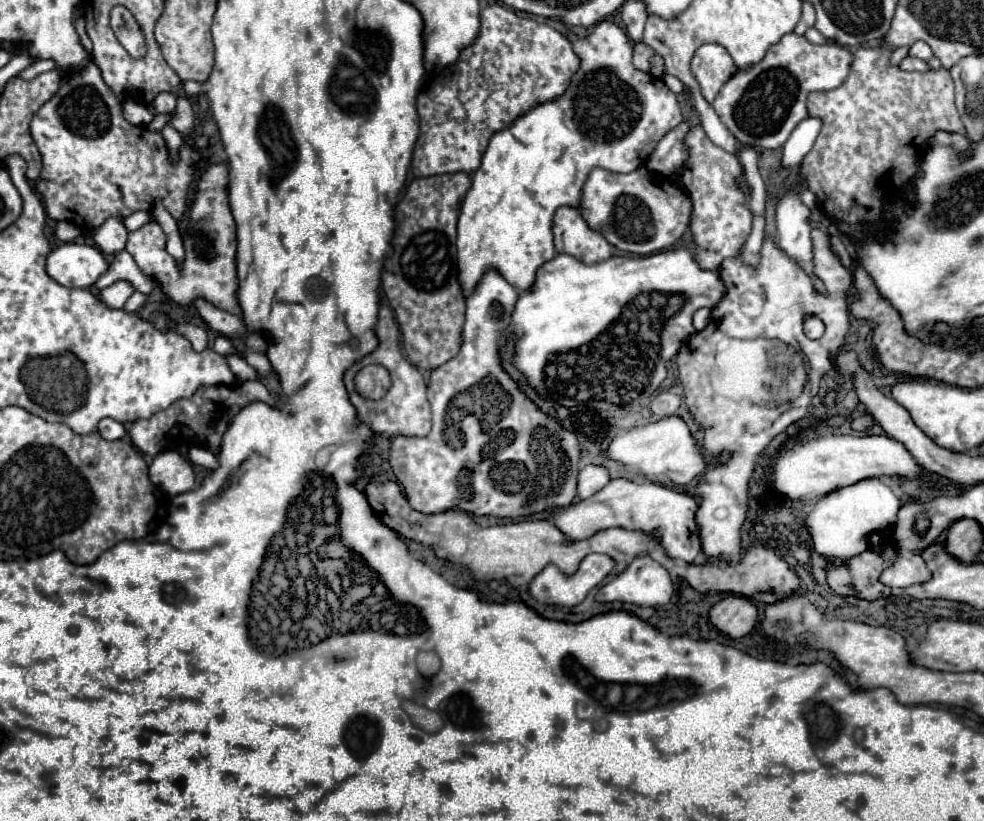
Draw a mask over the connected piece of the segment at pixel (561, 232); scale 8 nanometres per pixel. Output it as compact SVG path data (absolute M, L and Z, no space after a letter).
M559 207L555 211L553 243L557 253L569 253L585 265L605 261L613 255L613 247L585 225L585 219L575 207Z

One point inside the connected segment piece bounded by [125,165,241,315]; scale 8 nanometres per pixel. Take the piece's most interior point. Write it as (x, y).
(209, 271)

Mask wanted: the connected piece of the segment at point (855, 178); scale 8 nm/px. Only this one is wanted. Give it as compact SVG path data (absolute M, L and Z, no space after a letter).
M859 47L857 51L855 51L855 55L853 55L853 65L851 65L851 71L849 71L849 75L847 75L847 79L837 87L837 89L829 89L829 91L813 91L813 93L809 93L809 97L807 97L807 109L809 109L809 115L813 115L813 117L821 117L821 121L823 121L823 127L821 127L821 133L819 133L819 137L817 137L817 141L815 141L815 145L813 145L813 149L805 155L805 159L803 159L803 163L801 163L801 179L807 183L807 187L809 187L809 191L813 191L815 193L815 197L817 197L817 203L819 203L819 209L827 215L827 217L831 217L831 219L843 219L843 221L849 221L849 223L853 223L853 221L881 221L881 209L883 209L883 203L887 203L887 199L891 199L891 197L887 197L887 193L881 193L879 191L879 187L883 185L883 177L885 175L889 175L887 177L887 185L891 185L891 187L895 187L895 193L899 193L899 195L903 195L903 189L909 185L909 181L911 179L915 179L917 175L921 175L921 169L919 169L919 161L921 161L921 153L925 153L925 139L929 139L937 129L945 129L945 131L955 131L955 133L965 133L965 127L961 125L961 117L959 117L959 113L957 113L957 109L955 109L955 101L953 101L953 79L951 79L951 75L949 75L949 71L947 69L939 69L939 71L927 71L927 73L905 73L905 71L901 71L899 67L895 67L895 65L891 65L889 63L889 57L891 57L891 49L889 47Z

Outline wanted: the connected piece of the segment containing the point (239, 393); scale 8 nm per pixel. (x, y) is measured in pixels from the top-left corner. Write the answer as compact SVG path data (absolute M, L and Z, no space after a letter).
M249 381L249 387L239 387L239 389L227 389L227 387L197 389L188 401L176 401L171 407L167 407L167 411L159 411L157 415L149 419L135 421L133 427L129 429L129 437L141 453L151 455L151 457L167 449L177 449L181 443L191 443L191 445L201 445L201 447L207 445L207 449L213 455L219 455L221 437L227 431L233 415L237 415L243 407L255 401L263 401L271 407L279 405L279 401L267 391L267 387L261 381Z

